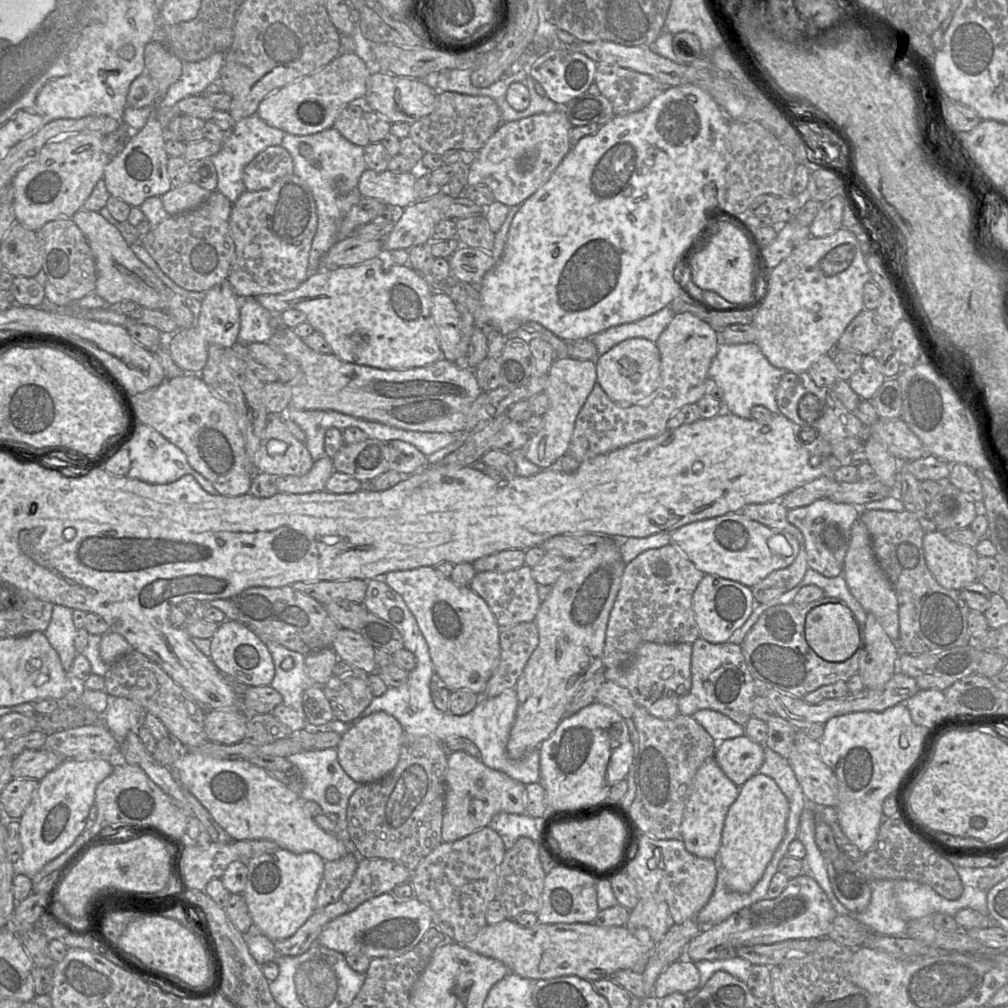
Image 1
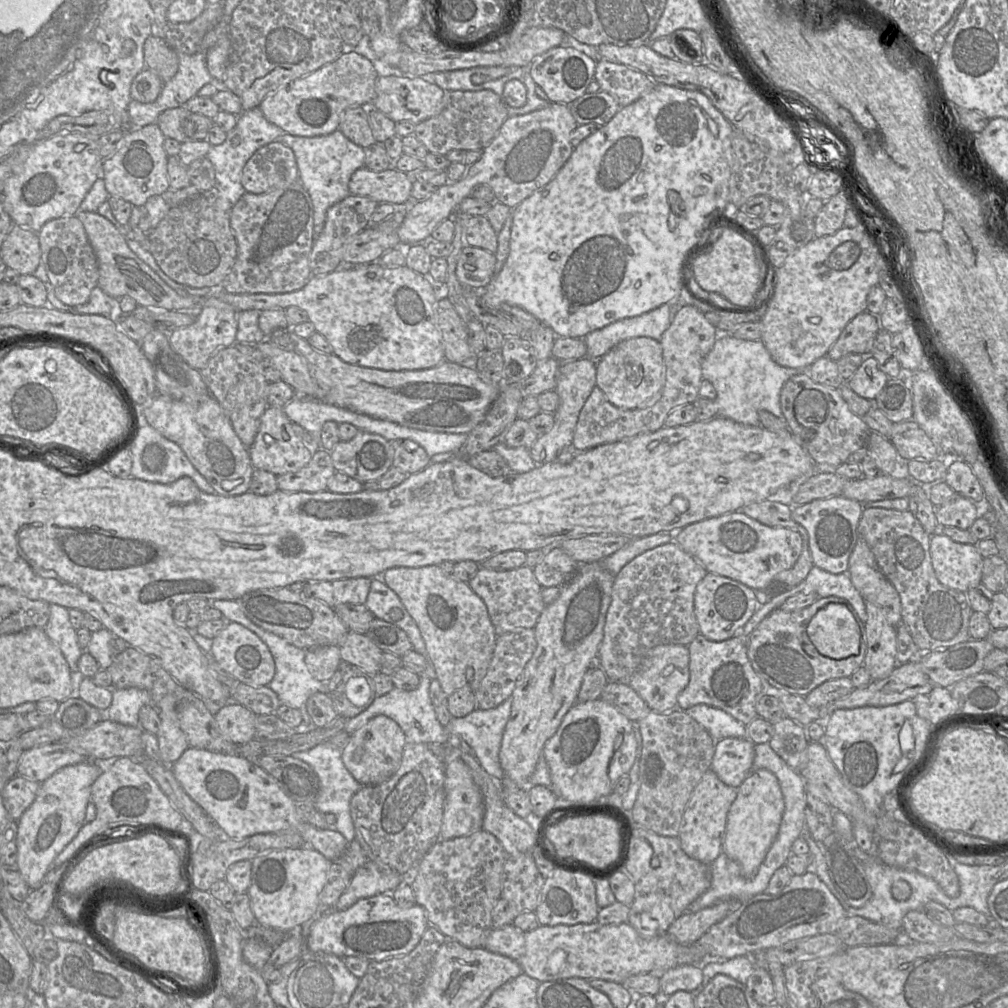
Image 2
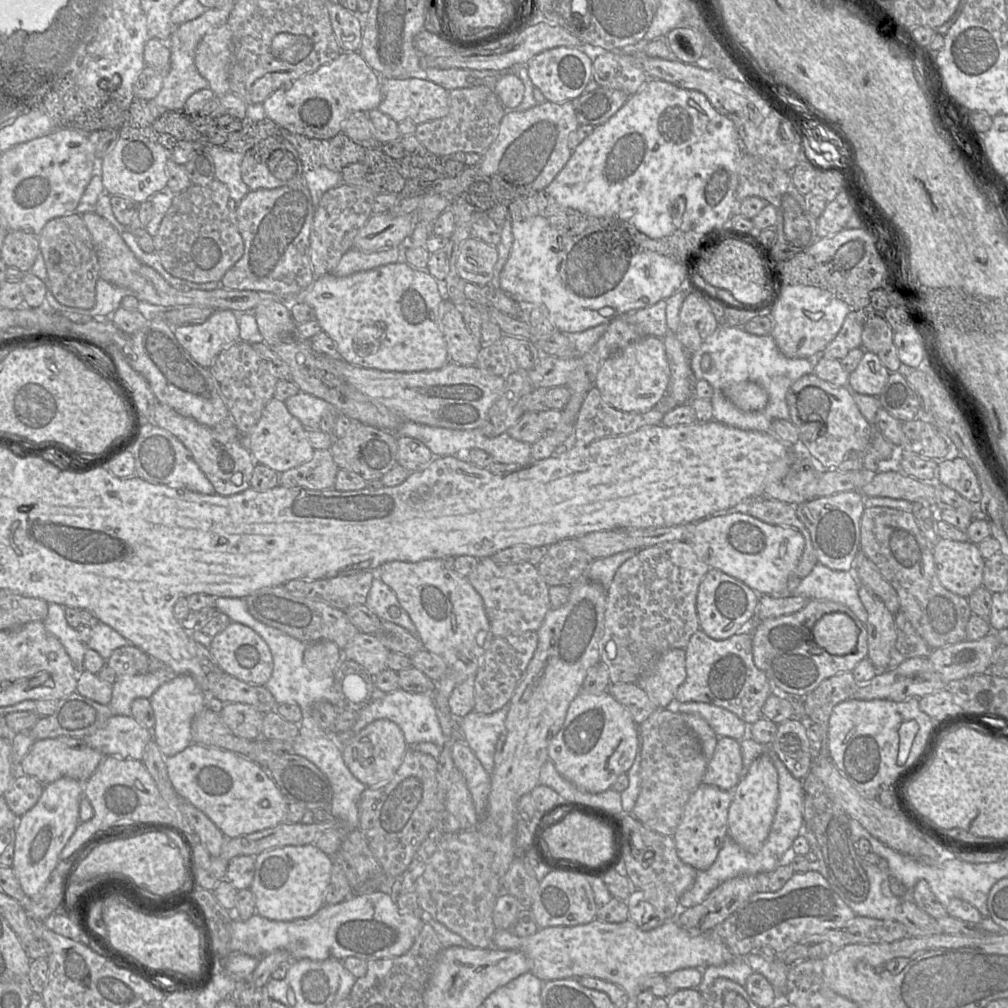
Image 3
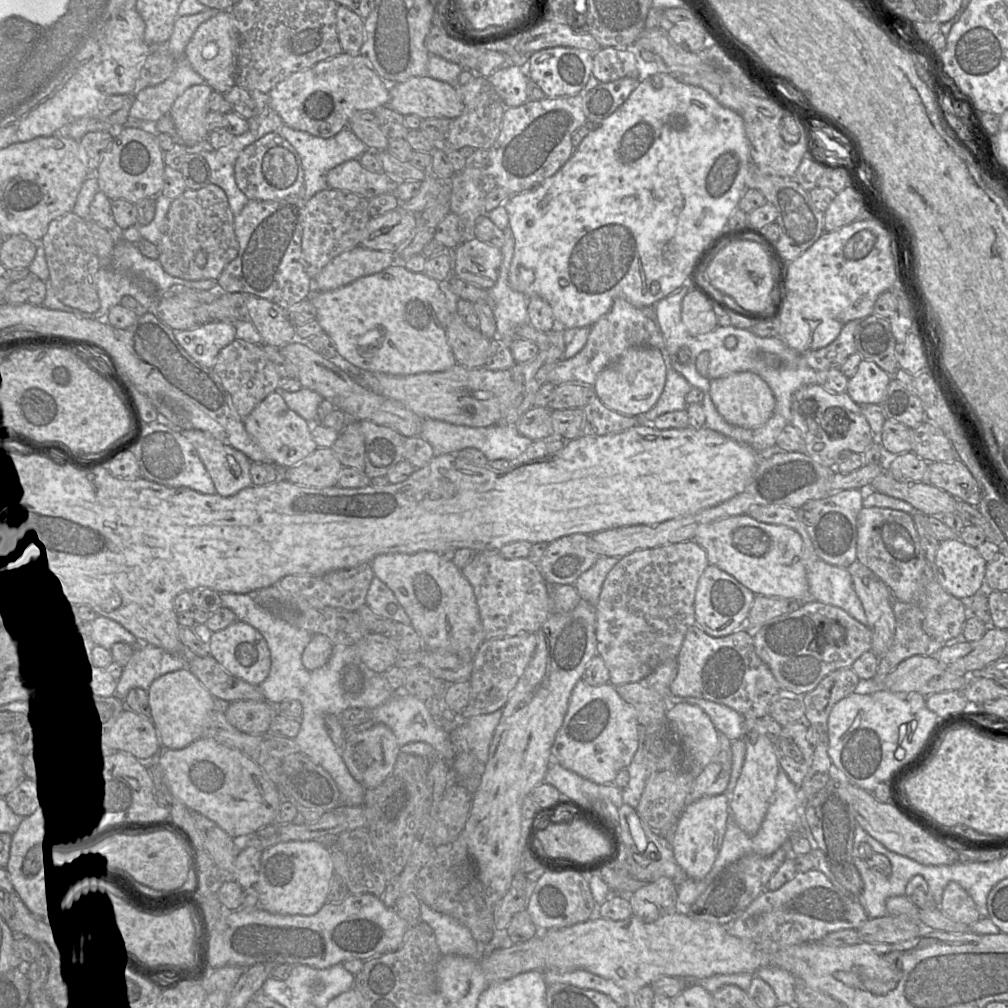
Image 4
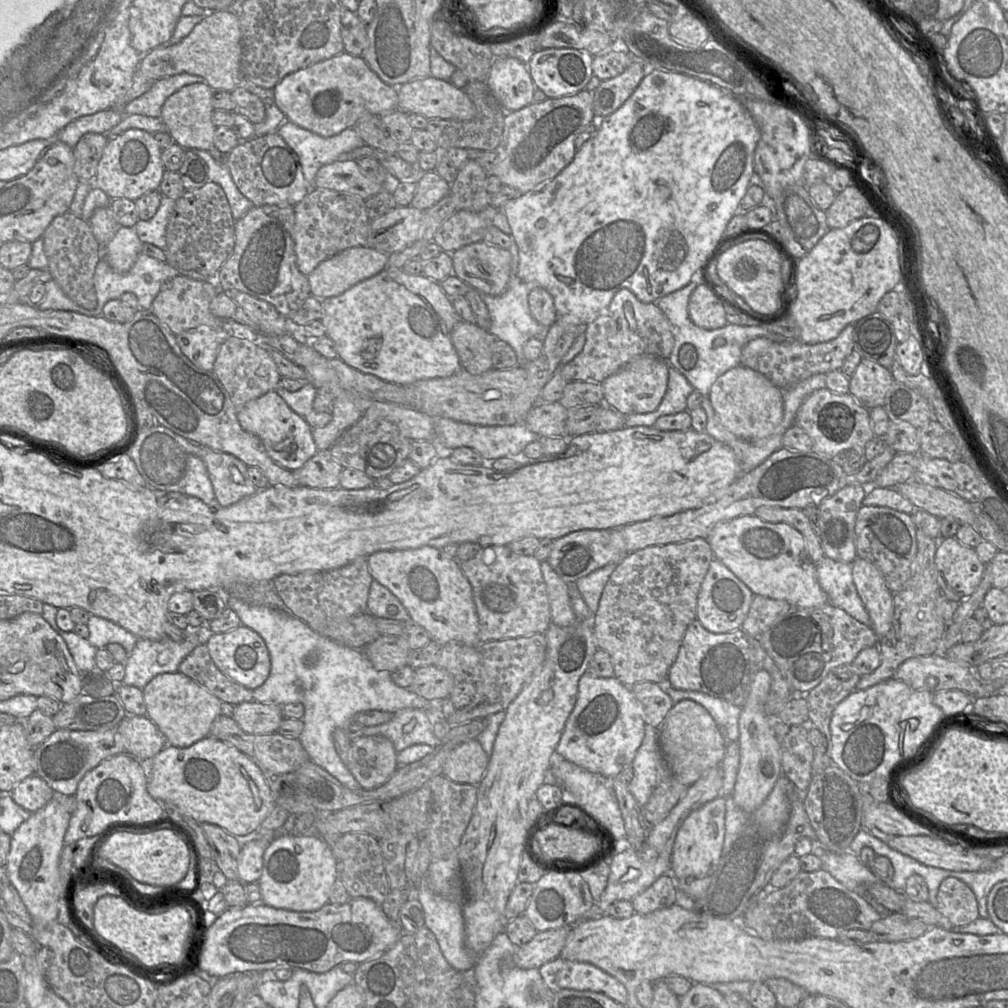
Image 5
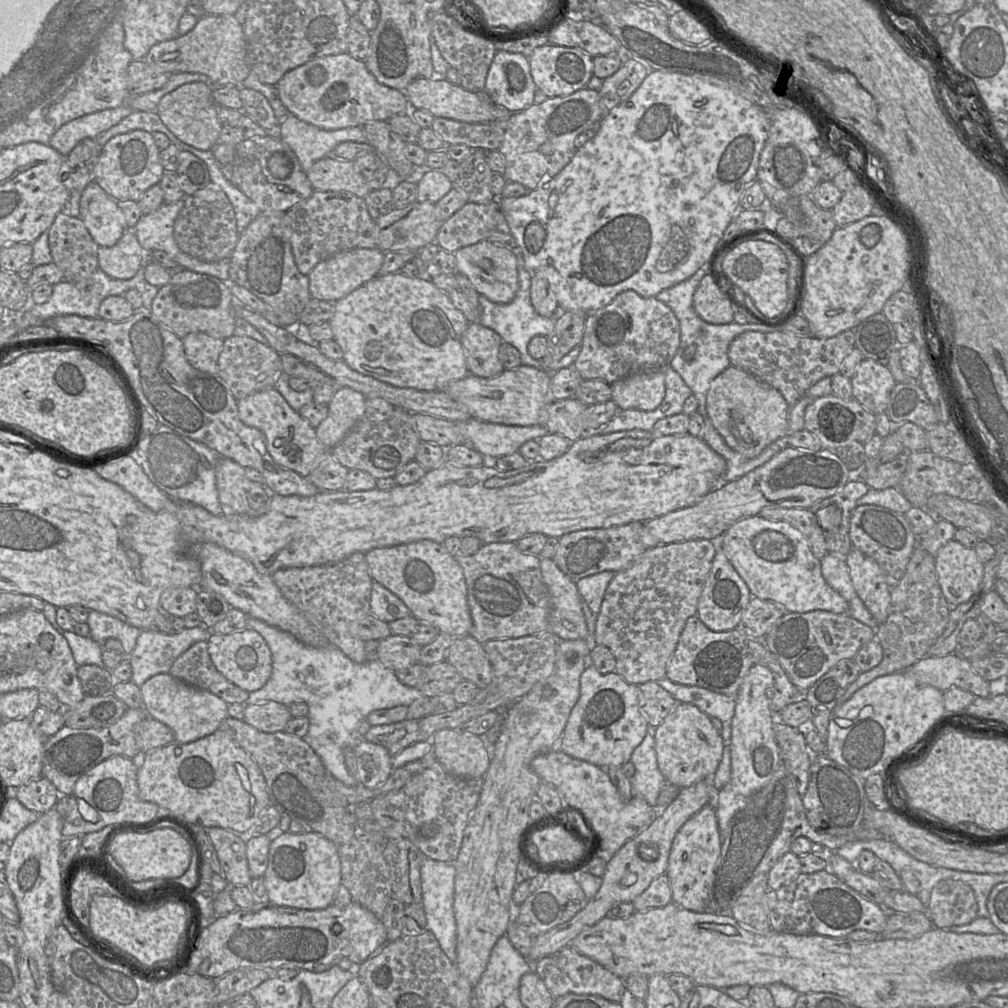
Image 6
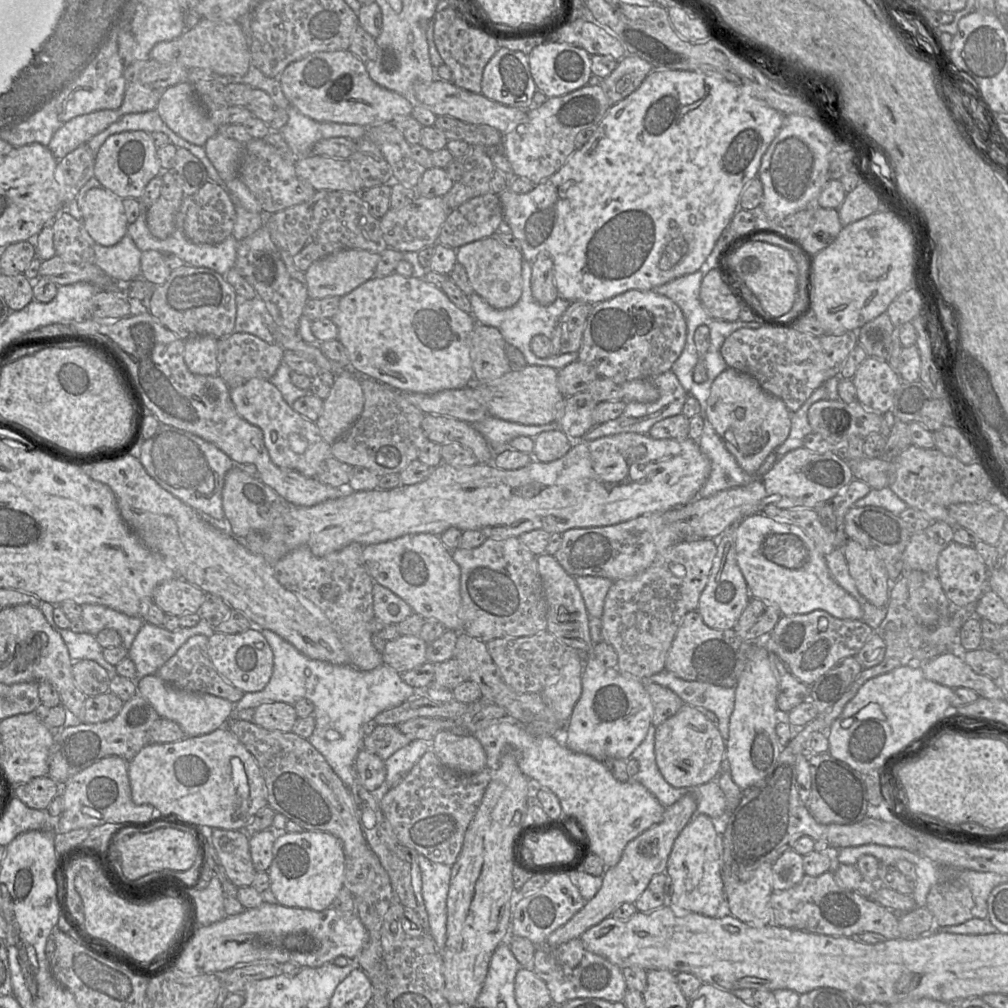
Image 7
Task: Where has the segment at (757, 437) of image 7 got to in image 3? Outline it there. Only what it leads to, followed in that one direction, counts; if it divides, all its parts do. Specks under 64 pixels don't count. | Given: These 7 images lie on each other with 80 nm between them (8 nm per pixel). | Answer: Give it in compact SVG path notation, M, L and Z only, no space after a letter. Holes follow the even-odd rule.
M742 381L727 385L723 395L738 409L744 412L763 410L768 403L767 392L757 383Z

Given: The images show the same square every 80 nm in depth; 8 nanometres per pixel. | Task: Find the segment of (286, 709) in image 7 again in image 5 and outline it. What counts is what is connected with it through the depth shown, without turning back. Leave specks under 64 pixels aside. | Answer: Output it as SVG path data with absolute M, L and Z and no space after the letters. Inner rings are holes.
M254 700L242 702L235 706L232 718L248 734L276 733L284 718L281 707L276 704L260 703Z

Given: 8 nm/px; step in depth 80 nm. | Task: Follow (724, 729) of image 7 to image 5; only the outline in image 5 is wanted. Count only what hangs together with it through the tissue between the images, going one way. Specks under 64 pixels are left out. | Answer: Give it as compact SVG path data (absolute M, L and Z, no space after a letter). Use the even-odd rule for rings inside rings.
M665 680L658 685L660 685L671 697L674 704L682 700L691 700L704 707L717 725L721 725L725 728L728 742L738 740L738 720L741 713L741 707L705 693L674 689L670 686L668 680Z

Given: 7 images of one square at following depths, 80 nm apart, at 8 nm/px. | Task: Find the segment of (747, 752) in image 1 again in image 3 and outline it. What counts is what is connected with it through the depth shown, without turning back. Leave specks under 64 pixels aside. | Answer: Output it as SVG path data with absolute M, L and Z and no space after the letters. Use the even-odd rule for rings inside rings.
M718 737L702 783L733 791L741 779L741 770L742 754L739 741L730 737Z

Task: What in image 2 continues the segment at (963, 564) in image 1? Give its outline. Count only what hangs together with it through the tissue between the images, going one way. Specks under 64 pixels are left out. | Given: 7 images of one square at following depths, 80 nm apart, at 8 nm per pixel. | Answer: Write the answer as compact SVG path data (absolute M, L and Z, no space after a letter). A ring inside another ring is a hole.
M939 529L930 537L930 555L942 585L966 593L981 583L984 558L977 545L953 541Z

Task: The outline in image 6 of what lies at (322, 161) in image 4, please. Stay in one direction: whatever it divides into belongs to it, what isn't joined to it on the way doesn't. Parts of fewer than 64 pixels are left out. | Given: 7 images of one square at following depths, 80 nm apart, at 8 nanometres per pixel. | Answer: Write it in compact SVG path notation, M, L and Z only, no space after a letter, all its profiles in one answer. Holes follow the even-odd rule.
M290 113L280 122L277 135L295 153L305 173L316 161L330 155L340 143L367 142L361 126L323 130Z

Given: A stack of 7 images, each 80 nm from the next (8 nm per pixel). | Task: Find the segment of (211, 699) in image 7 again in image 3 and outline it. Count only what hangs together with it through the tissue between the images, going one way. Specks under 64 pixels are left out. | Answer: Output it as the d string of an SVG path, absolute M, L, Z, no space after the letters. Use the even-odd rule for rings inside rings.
M176 675L162 684L149 698L155 715L152 737L165 757L173 756L193 743L191 725L195 716L206 708L206 693L195 679L188 675Z

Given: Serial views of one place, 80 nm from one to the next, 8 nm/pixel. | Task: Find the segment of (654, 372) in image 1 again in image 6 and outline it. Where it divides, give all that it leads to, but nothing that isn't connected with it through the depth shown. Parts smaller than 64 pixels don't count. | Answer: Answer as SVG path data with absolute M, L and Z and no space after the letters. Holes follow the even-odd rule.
M663 370L631 374L611 384L611 400L619 410L655 410L665 396Z

